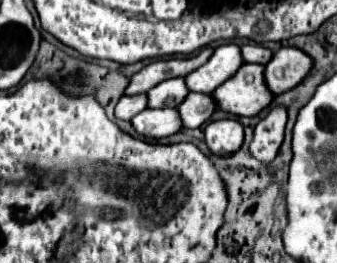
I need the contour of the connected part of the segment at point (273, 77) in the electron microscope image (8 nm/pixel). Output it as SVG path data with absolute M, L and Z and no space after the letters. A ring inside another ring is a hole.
M282 47L266 65L266 85L274 95L296 87L312 69L312 57L296 47Z

